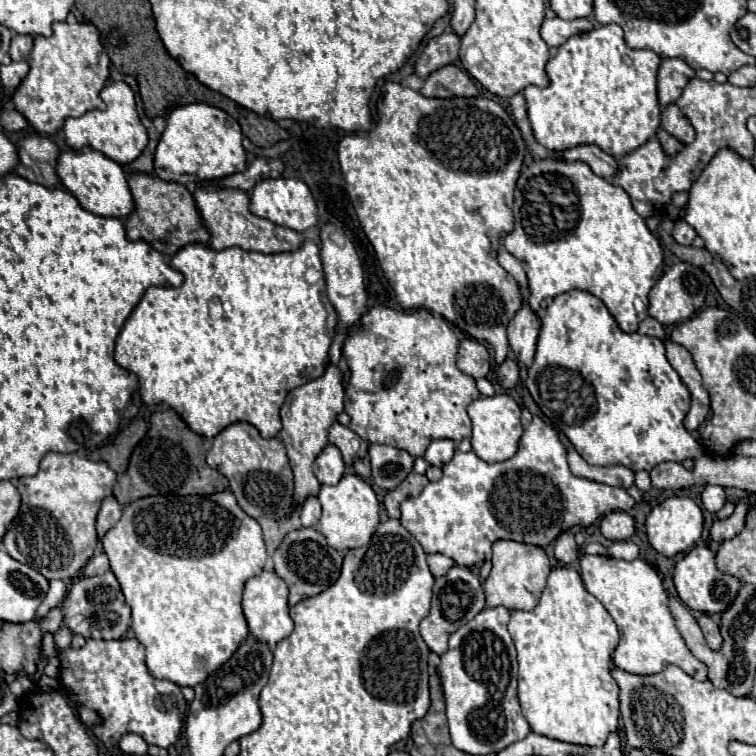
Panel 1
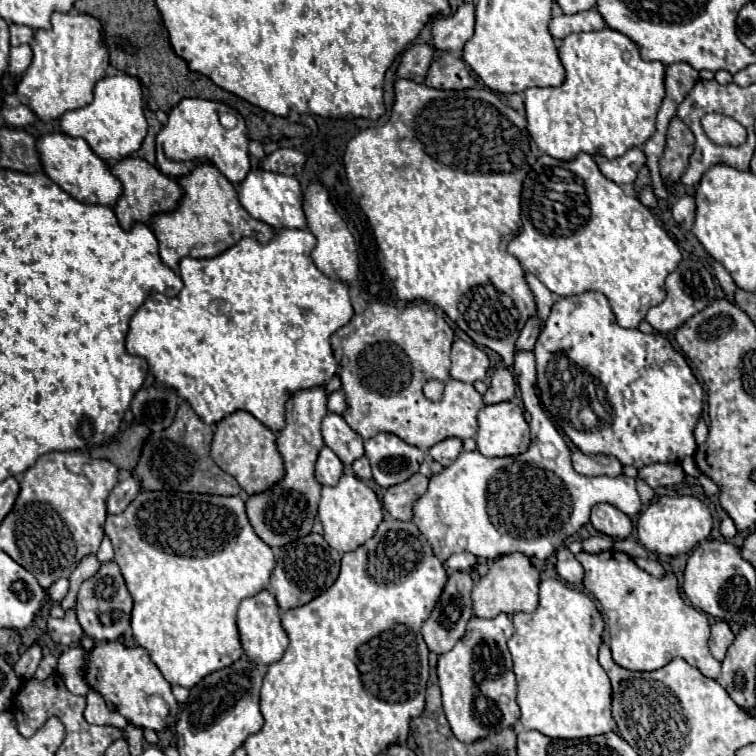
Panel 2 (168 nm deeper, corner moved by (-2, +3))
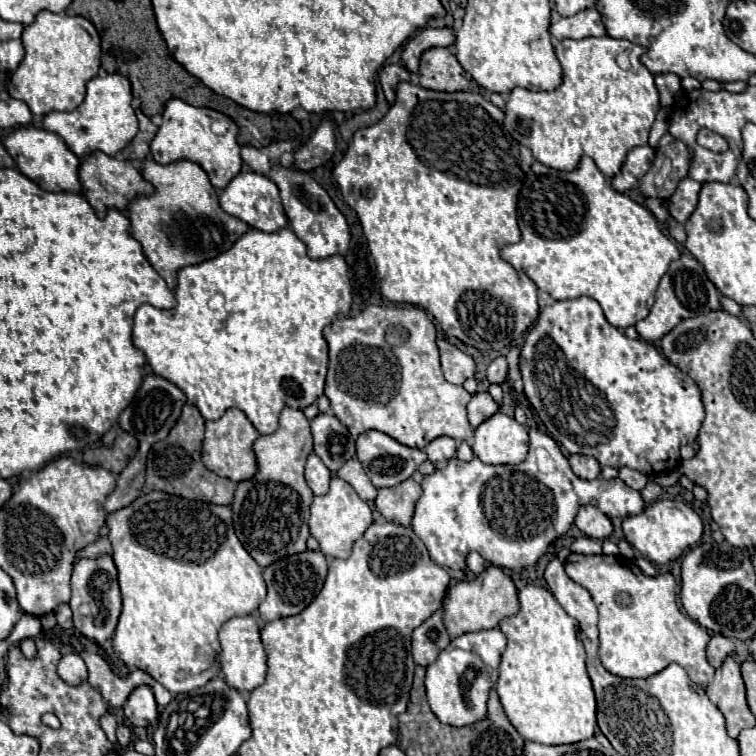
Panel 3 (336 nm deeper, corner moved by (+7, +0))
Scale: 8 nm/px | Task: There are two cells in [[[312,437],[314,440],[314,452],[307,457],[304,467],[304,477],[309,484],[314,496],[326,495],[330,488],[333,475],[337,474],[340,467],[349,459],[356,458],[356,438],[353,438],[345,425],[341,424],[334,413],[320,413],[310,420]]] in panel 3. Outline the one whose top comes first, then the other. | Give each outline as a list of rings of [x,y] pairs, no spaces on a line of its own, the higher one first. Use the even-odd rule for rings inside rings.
[[[320,413],[310,420],[314,453],[333,475],[349,459],[356,458],[356,438],[334,413]]]
[[[312,452],[308,455],[304,467],[304,477],[314,496],[328,493],[332,476],[331,471],[316,453]]]

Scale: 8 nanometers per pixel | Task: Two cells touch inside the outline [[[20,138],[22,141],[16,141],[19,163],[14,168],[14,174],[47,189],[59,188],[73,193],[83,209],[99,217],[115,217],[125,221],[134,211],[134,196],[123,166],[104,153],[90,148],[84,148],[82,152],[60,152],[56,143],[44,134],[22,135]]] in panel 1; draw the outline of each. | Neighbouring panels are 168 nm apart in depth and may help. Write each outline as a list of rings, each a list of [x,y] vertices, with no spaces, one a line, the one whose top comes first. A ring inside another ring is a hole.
[[[44,134],[22,135],[20,138],[22,141],[16,141],[19,163],[14,168],[14,174],[47,189],[65,189],[56,172],[61,154],[56,143]]]
[[[84,148],[82,152],[72,150],[61,152],[56,172],[58,172],[58,177],[62,180],[65,190],[73,193],[80,206],[94,215],[115,217],[125,221],[135,209],[134,196],[130,192],[128,176],[125,174],[123,166],[112,161],[110,157],[106,157],[100,151]]]

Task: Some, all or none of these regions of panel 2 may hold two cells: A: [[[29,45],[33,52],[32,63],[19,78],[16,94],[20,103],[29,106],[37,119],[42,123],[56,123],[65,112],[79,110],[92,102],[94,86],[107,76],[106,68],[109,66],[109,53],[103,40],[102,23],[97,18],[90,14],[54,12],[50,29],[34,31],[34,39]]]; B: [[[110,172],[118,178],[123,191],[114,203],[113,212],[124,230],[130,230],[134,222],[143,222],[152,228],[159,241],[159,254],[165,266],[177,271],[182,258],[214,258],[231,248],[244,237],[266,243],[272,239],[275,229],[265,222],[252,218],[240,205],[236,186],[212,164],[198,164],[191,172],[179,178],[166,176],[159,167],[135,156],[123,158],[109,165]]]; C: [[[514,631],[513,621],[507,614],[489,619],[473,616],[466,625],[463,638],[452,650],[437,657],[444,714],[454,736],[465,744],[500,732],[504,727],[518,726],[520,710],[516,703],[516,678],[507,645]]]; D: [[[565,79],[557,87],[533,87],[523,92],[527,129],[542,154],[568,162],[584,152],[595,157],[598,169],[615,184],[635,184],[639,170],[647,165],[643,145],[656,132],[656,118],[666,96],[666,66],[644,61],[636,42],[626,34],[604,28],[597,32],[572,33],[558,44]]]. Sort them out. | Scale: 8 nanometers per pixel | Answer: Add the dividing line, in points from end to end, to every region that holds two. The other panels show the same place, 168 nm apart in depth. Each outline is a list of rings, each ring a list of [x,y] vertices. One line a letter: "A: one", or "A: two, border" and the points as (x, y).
A: one
B: two, border (175, 178), (182, 192), (179, 200), (172, 210), (156, 213), (150, 219), (149, 224)
C: one
D: two, border (641, 148), (639, 146), (631, 147), (614, 159), (608, 159), (601, 155), (595, 157)

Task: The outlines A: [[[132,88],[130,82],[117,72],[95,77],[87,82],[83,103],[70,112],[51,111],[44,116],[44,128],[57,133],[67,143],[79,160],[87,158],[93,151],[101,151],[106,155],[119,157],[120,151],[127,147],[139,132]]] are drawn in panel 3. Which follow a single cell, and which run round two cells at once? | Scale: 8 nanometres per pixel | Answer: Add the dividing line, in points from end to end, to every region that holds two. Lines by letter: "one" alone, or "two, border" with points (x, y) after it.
A: one

